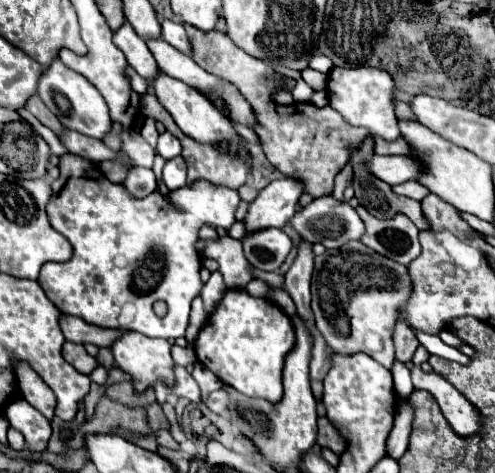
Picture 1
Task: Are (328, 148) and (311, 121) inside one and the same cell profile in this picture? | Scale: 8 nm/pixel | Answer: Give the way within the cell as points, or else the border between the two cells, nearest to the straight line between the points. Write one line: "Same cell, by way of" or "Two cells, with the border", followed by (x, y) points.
Same cell, by way of (319, 134)

